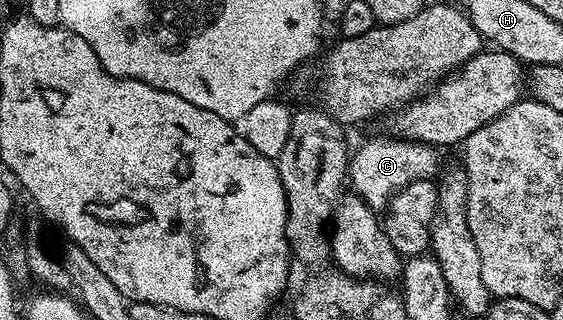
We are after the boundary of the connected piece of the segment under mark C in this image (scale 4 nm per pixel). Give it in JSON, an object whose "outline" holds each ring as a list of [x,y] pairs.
{"outline":[[[392,135],[389,136],[377,136],[374,140],[367,141],[358,152],[356,149],[356,151],[352,153],[349,161],[347,180],[351,185],[351,188],[353,184],[352,191],[360,198],[360,200],[365,200],[367,206],[371,206],[374,210],[388,209],[390,200],[392,200],[393,196],[399,190],[403,190],[403,186],[414,184],[416,180],[433,180],[443,168],[441,156],[437,153],[440,151],[438,151],[434,145],[420,144],[415,140],[403,140],[394,138]]]}

